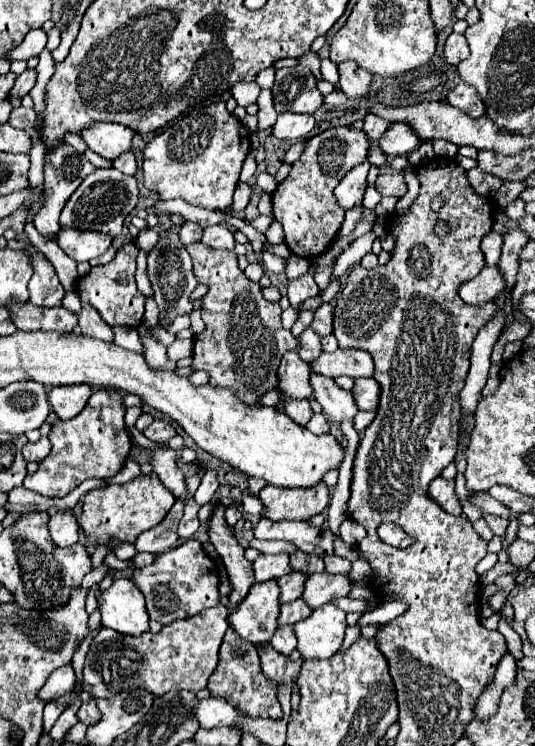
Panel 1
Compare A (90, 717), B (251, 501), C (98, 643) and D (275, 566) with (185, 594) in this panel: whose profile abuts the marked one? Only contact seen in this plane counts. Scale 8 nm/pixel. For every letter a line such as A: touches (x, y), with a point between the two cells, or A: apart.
A: apart
B: apart
C: touches (193, 616)
D: apart

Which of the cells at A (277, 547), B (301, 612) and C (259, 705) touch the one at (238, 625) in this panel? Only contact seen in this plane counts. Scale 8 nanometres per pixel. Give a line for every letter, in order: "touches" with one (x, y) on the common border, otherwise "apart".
A: apart
B: touches (277, 616)
C: touches (240, 637)

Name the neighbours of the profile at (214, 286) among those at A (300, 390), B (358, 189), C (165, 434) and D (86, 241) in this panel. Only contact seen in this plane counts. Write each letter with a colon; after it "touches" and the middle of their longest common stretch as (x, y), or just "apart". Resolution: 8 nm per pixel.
A: touches (279, 364)
B: apart
C: apart
D: apart

